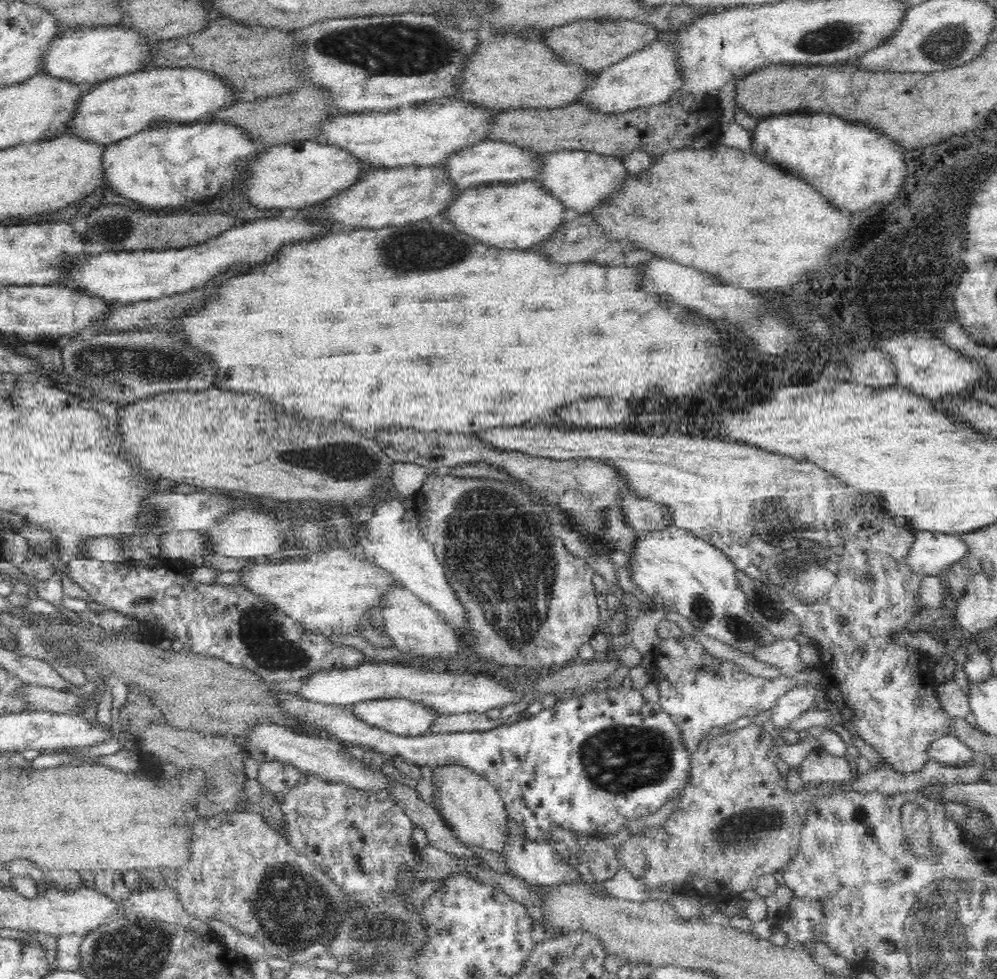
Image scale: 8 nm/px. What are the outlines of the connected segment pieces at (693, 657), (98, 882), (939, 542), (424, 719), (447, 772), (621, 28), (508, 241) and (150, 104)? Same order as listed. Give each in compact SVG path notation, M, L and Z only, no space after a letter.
M691 635L662 639L651 655L653 666L656 666L651 682L659 690L659 704L683 730L685 746L690 753L696 752L704 736L720 730L726 724L765 711L772 712L776 700L796 687L795 676L765 679L742 672L732 661L710 654Z
M78 869L80 878L84 880L85 886L106 893L115 901L122 902L130 896L133 891L130 890L123 881L123 873L115 870L84 870Z
M922 530L908 552L908 563L914 571L943 576L952 564L961 562L968 554L970 547L961 535Z
M405 698L363 701L353 705L353 714L375 728L402 737L426 735L441 716L439 710Z
M458 765L434 769L431 779L434 787L432 804L455 832L455 836L468 847L482 848L506 857L513 835L508 828L510 815L498 790L470 769Z
M596 19L578 20L565 24L562 27L554 27L544 32L543 42L552 46L558 55L562 55L568 61L600 72L604 68L612 66L628 58L634 52L638 52L661 37L661 32L651 24L640 23L628 19Z
M526 180L480 185L459 191L445 216L455 222L461 232L489 246L526 250L547 242L566 224L566 209L564 201L548 191L541 182Z
M158 67L158 68L149 68L144 71L128 73L127 75L122 75L116 78L112 78L106 81L100 81L95 83L91 87L87 88L86 94L82 96L82 102L80 102L80 106L78 106L78 116L72 120L72 130L70 130L69 134L74 134L78 137L82 137L82 139L94 140L96 143L100 143L103 145L109 145L110 143L118 142L119 140L124 140L130 136L134 136L138 134L140 131L144 131L147 129L152 129L154 127L164 127L170 123L184 125L188 124L198 124L204 123L206 121L210 121L210 116L214 116L214 114L218 114L220 110L228 110L228 108L232 108L236 102L240 100L240 90L236 89L236 87L232 87L224 77L220 77L220 75L216 75L216 73L212 71L208 71L208 69L194 68L194 67Z

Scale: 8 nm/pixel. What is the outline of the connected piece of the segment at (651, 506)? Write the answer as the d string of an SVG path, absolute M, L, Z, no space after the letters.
M626 492L623 500L618 504L624 509L628 525L634 530L654 532L654 530L668 530L672 528L672 514L670 508L660 502L640 498L638 494Z

